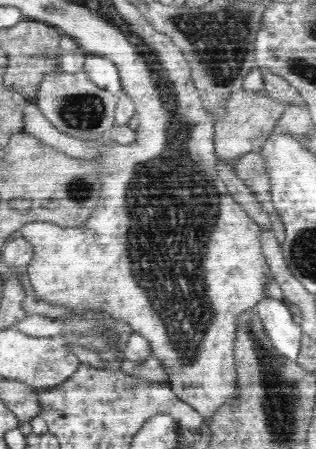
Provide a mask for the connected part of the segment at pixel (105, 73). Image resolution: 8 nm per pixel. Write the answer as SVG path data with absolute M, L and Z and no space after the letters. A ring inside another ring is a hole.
M89 54L86 57L83 69L98 87L112 94L124 90L120 81L118 68L107 57Z

